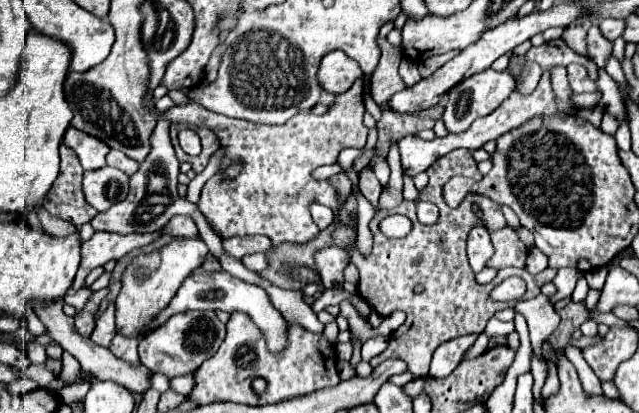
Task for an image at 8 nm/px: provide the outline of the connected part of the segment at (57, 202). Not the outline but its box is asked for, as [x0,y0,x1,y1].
[44,145,98,223]

